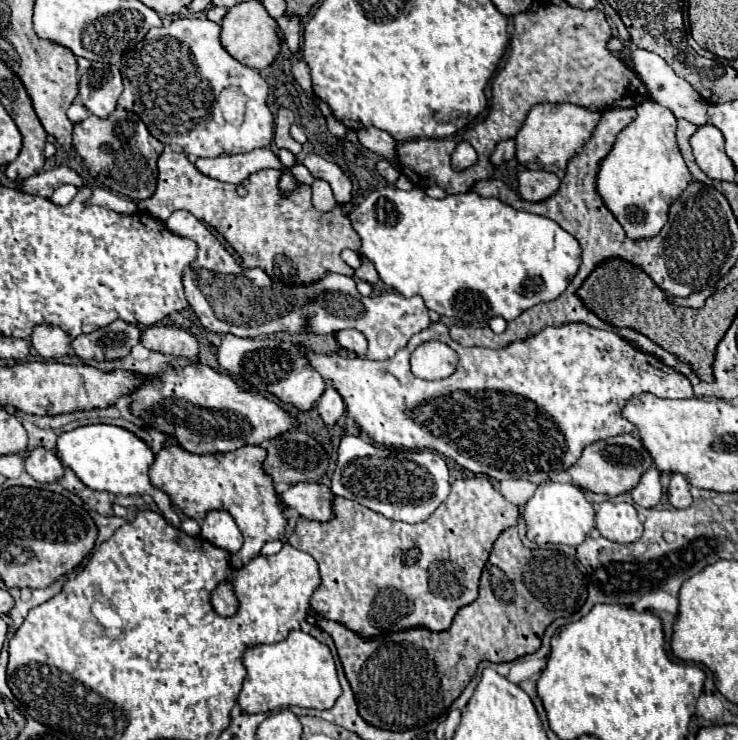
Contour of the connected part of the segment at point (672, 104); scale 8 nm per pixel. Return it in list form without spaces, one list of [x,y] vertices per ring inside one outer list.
[[[633,47],[631,49],[631,59],[633,59],[633,69],[637,73],[637,77],[641,79],[641,83],[647,87],[649,97],[653,101],[657,101],[659,105],[671,109],[671,113],[675,117],[683,117],[687,121],[691,121],[693,125],[703,125],[707,123],[707,101],[691,87],[691,83],[687,83],[683,77],[679,77],[659,55]]]

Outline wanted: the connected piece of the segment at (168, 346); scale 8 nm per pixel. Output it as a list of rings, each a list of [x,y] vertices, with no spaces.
[[[173,325],[147,327],[141,335],[141,343],[151,351],[197,359],[197,339],[189,331],[183,331]]]

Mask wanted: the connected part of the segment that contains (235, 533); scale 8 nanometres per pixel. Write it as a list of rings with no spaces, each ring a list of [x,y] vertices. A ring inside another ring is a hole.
[[[209,511],[203,519],[201,535],[229,553],[237,553],[243,545],[243,535],[227,511]]]

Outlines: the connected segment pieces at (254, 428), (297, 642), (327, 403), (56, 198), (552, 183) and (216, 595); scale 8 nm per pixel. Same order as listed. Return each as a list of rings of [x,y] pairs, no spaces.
[[[203,363],[181,371],[169,369],[155,381],[145,381],[135,393],[131,413],[145,419],[147,427],[161,429],[191,453],[227,453],[243,445],[259,445],[293,427],[299,421],[259,391],[245,391],[229,373],[219,373]]]
[[[301,629],[291,631],[289,637],[279,643],[247,649],[243,665],[247,669],[247,677],[239,693],[239,705],[245,713],[269,713],[289,705],[331,709],[343,691],[331,649]]]
[[[329,385],[325,389],[325,393],[321,395],[321,399],[317,403],[317,409],[319,409],[321,419],[327,425],[335,425],[339,421],[339,417],[343,415],[343,411],[345,411],[345,403],[343,403],[343,397],[339,395],[339,391]]]
[[[61,185],[61,187],[51,195],[51,201],[53,201],[55,205],[67,205],[75,195],[77,195],[77,187],[75,187],[75,185]]]
[[[523,169],[519,171],[517,179],[519,179],[519,193],[527,201],[539,201],[551,197],[561,183],[561,179],[555,173],[543,169]]]
[[[219,585],[211,593],[211,605],[219,615],[233,615],[237,611],[237,597],[233,595],[231,585]]]

